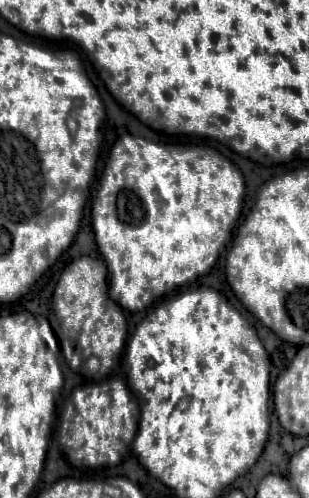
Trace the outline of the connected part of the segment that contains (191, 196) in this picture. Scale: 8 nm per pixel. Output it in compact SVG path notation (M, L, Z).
M120 136L110 151L92 205L96 243L110 271L110 297L128 311L142 311L156 297L206 275L226 241L235 235L244 183L238 167L212 147L163 144L139 136Z

